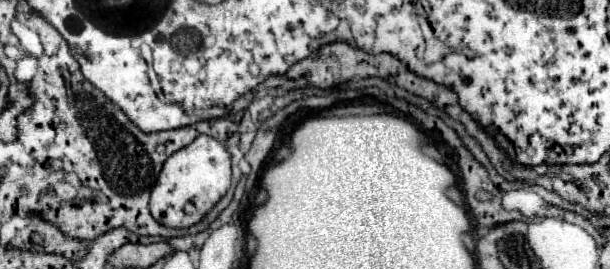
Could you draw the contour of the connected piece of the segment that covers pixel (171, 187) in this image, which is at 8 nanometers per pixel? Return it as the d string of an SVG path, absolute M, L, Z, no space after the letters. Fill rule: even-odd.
M201 134L189 146L171 154L150 192L151 215L172 228L188 228L200 222L219 202L231 185L231 158L221 142Z

